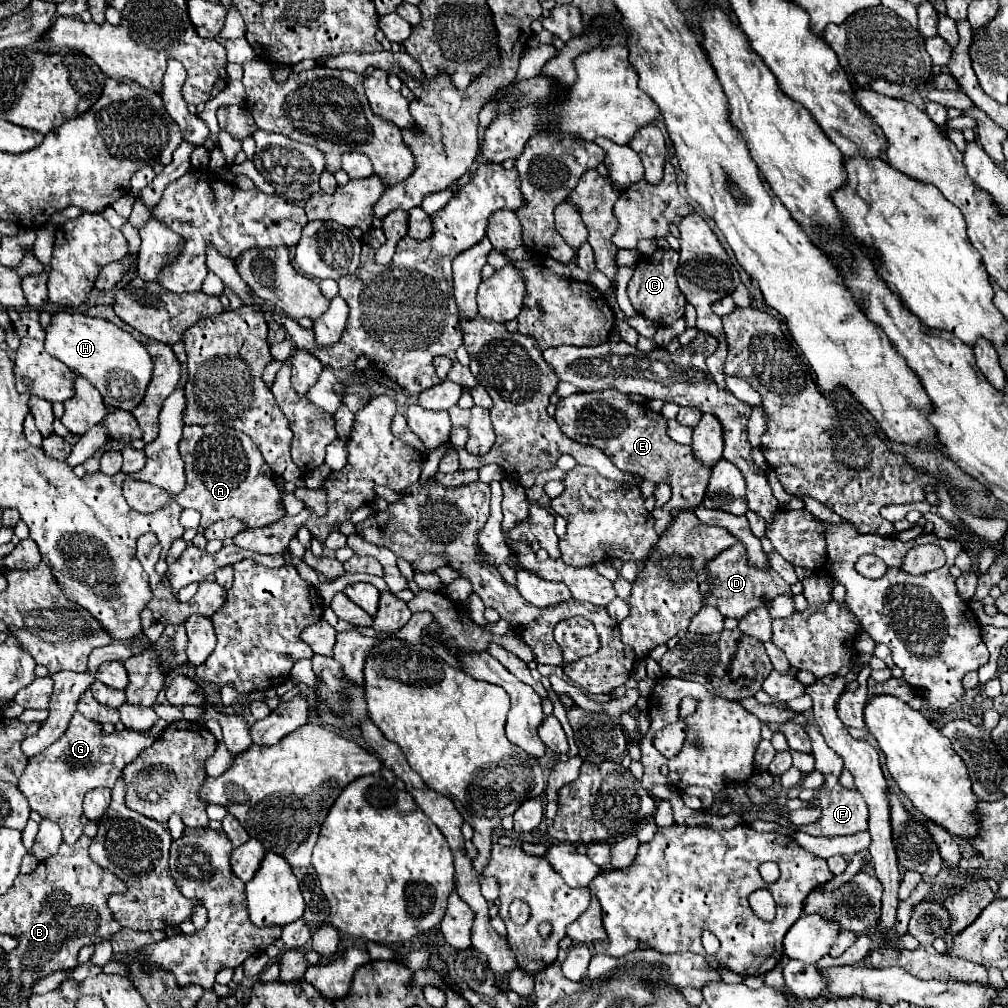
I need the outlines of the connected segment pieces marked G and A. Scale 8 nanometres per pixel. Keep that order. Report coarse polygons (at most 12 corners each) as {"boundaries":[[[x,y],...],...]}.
{"boundaries":[[[74,713],[30,759],[18,789],[32,811],[82,835],[82,799],[112,789],[158,737],[104,737]],[[186,425],[182,509],[202,527],[286,515],[258,447],[224,425]]]}

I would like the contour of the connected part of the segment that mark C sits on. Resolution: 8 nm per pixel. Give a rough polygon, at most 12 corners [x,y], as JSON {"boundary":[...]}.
{"boundary":[[658,247],[628,283],[636,313],[672,325],[686,313],[678,251]]}

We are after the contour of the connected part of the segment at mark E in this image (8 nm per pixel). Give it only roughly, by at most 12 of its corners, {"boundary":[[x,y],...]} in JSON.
{"boundary":[[616,389],[558,401],[558,427],[624,473],[668,481],[654,509],[702,503],[710,469],[666,437],[666,419]]}

